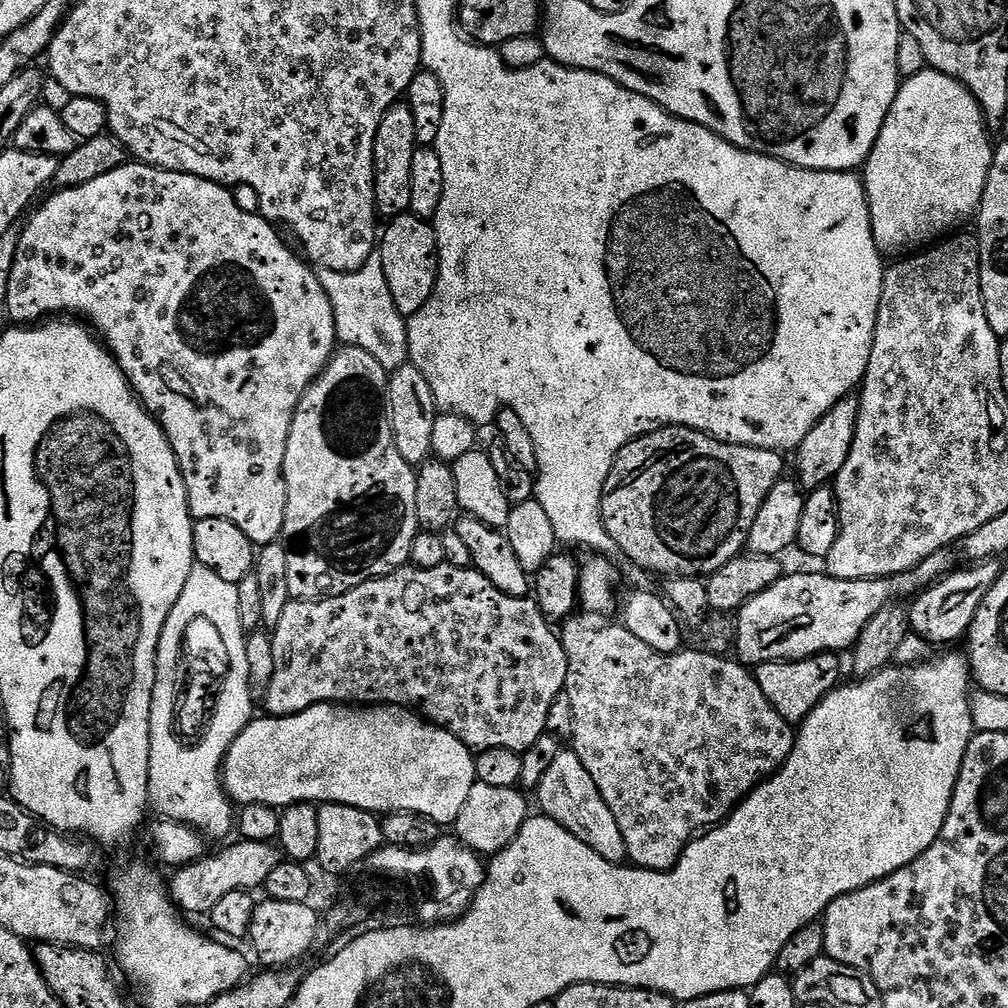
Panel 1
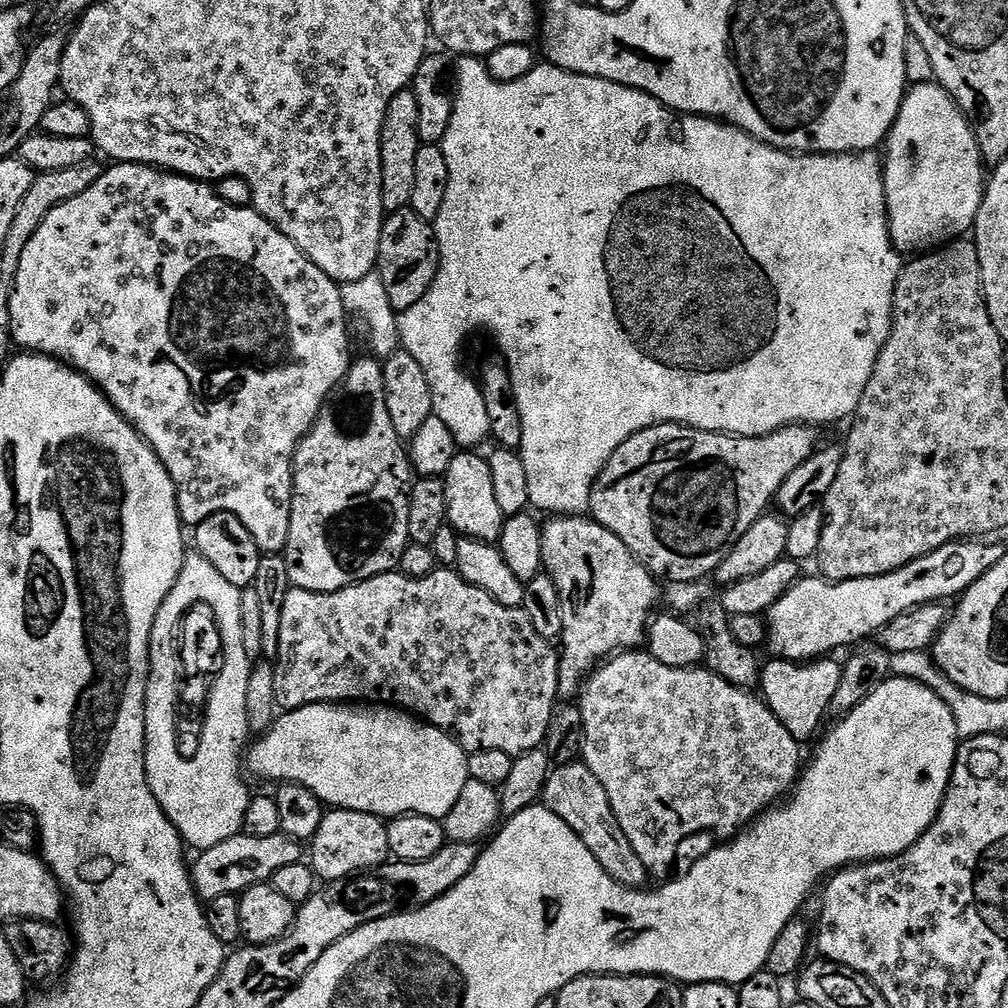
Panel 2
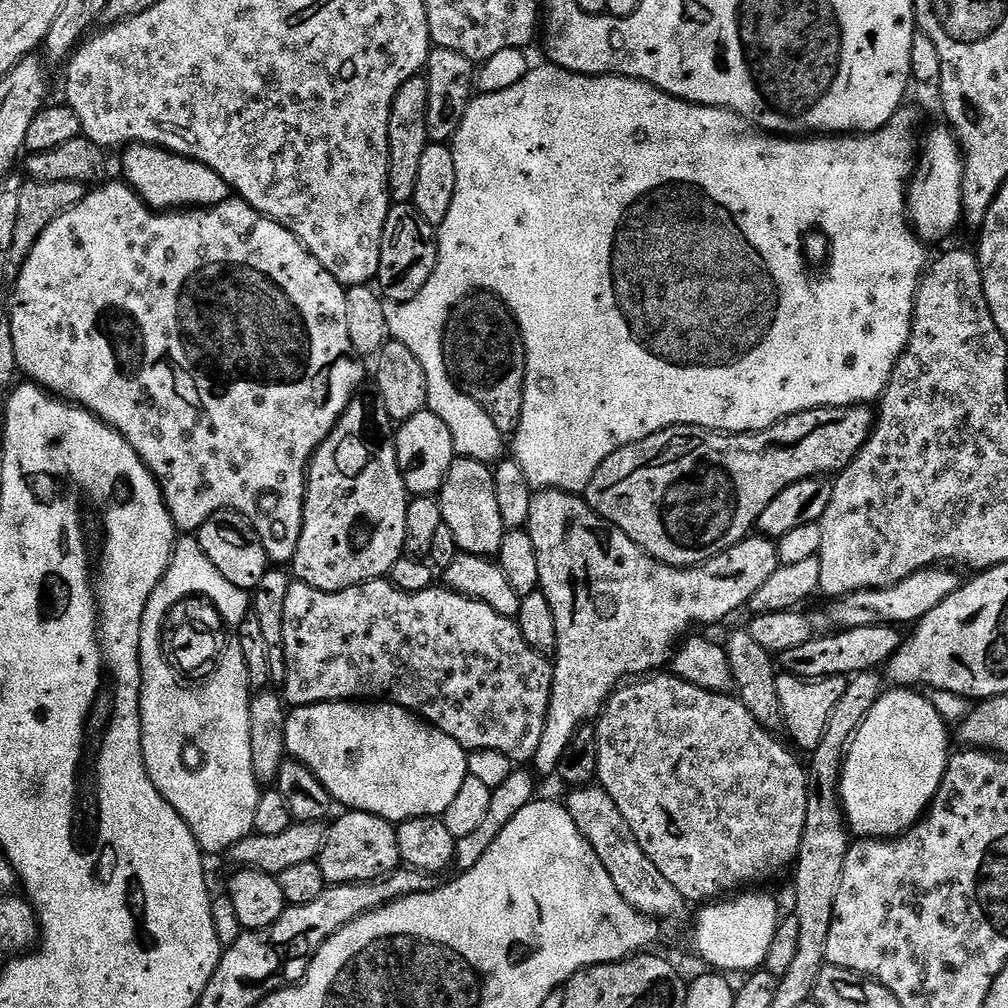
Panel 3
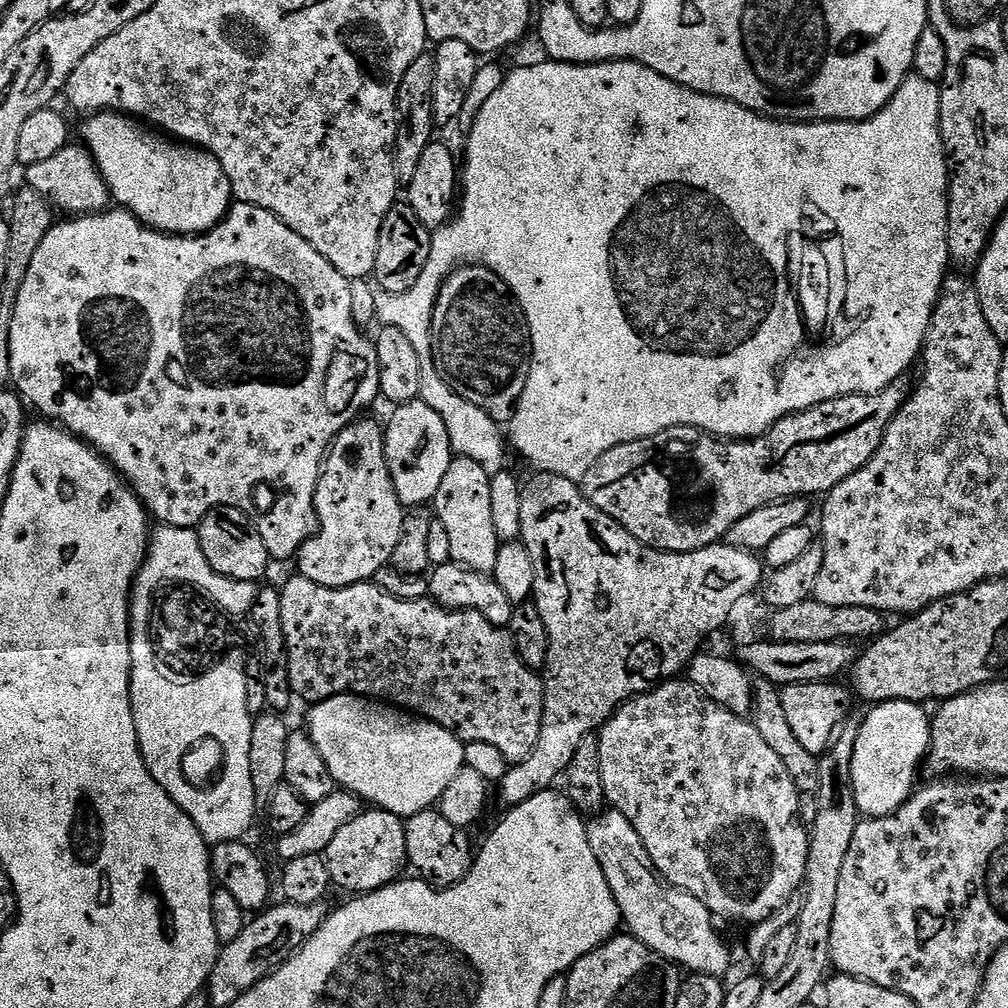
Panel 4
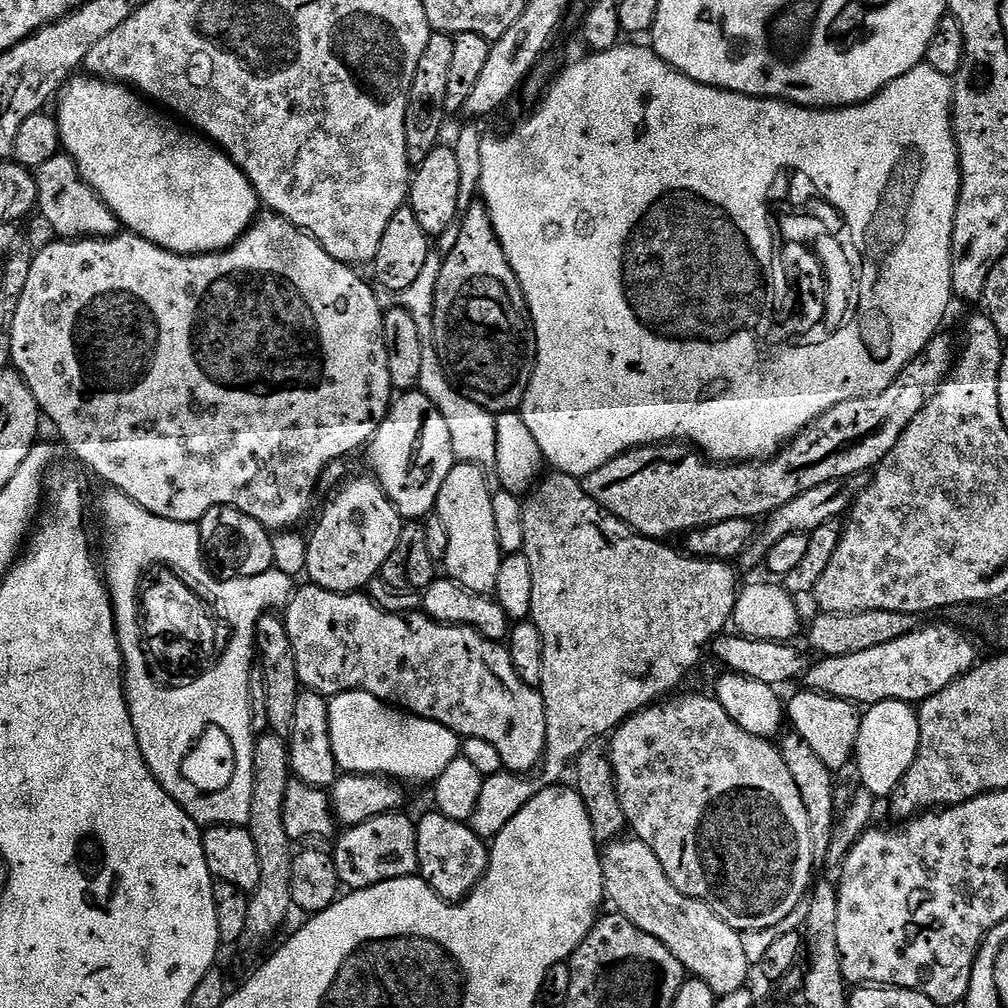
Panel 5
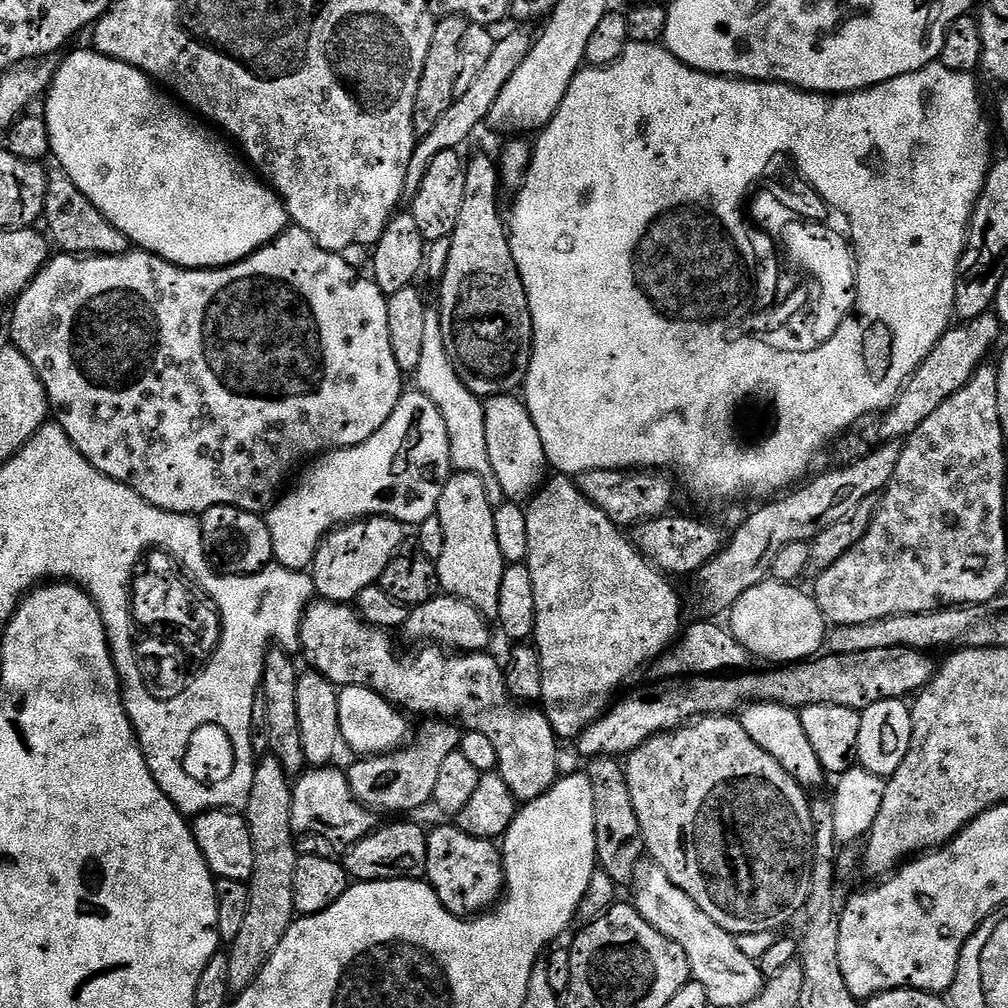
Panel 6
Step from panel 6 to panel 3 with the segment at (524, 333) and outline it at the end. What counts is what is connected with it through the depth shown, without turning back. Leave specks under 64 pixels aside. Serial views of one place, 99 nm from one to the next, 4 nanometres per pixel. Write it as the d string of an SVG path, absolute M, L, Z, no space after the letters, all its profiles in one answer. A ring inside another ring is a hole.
M473 294L457 308L444 331L444 360L452 379L498 426L502 434L515 433L522 418L526 350L512 311L491 294Z

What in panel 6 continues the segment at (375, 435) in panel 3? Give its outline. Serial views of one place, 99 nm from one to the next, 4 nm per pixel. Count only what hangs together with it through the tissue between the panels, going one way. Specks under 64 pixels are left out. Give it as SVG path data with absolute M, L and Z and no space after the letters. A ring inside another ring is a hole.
M370 516L333 528L312 559L310 575L316 587L316 596L321 600L333 600L335 604L355 601L356 596L366 590L366 586L380 583L382 570L390 566L394 550L402 546L405 538L405 525L388 516Z

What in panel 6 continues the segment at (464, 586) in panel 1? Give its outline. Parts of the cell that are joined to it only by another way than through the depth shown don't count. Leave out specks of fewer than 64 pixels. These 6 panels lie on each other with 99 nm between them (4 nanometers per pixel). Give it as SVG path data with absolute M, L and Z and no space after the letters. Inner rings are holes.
M317 599L304 611L300 623L299 651L304 652L305 658L308 659L307 667L313 672L322 674L322 678L335 684L337 689L350 686L373 688L378 695L401 710L407 709L409 713L421 712L421 717L424 718L459 721L469 732L486 734L486 738L494 742L494 750L498 754L496 766L500 776L506 782L506 786L510 786L518 802L542 798L542 794L546 794L556 785L562 772L560 752L556 749L558 737L539 707L525 706L509 692L501 661L498 662L494 657L488 656L487 651L449 654L440 646L421 647L424 649L413 660L404 661L396 653L395 642L388 636L391 635L385 629L376 628L362 620L351 603L335 604L333 600Z

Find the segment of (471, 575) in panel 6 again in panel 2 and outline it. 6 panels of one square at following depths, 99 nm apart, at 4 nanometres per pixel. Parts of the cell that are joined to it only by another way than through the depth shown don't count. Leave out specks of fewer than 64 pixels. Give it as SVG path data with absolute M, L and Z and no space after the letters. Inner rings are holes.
M460 450L450 462L448 471L442 479L446 486L446 498L448 499L448 524L460 536L469 536L471 540L486 540L489 542L499 541L502 534L505 516L494 499L494 481L490 478L490 466L487 459L476 450Z

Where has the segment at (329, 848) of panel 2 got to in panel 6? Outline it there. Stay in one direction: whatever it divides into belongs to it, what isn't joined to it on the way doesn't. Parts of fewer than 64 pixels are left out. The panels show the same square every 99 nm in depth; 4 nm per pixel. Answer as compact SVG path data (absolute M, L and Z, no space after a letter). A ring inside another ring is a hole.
M400 818L397 824L377 827L375 832L351 845L342 856L342 863L349 877L356 882L369 880L424 880L426 870L426 846L428 832L416 824L407 824Z

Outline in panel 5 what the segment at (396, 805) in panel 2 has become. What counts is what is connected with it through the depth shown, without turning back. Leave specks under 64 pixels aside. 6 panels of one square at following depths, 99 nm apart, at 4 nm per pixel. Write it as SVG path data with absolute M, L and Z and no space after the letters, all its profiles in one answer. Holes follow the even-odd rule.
M340 692L328 700L328 713L330 714L330 742L334 746L336 766L344 774L357 772L360 776L386 776L397 782L403 782L408 786L411 786L411 784L431 785L442 774L442 770L446 770L446 766L450 766L450 762L454 762L454 758L461 755L462 752L461 737L456 736L446 726L442 726L438 722L427 720L421 716L415 716L413 712L405 712L404 709L397 708L391 704L385 704L383 700L374 698L374 694L366 694L365 692Z

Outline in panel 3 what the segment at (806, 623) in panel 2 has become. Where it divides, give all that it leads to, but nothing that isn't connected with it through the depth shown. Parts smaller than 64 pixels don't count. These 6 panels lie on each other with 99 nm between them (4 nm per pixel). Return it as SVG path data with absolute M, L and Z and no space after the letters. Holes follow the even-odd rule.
M948 566L923 568L910 574L910 578L889 588L871 588L861 592L852 592L849 596L841 596L835 602L829 603L832 605L828 608L828 620L832 626L840 630L875 624L915 625L917 620L930 614L930 610L934 610L934 606L938 606L942 598L950 598L950 594L954 594L954 590L960 588L961 577L956 577L951 570L953 571Z

